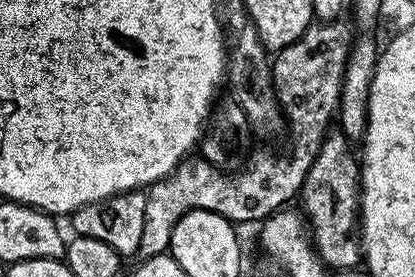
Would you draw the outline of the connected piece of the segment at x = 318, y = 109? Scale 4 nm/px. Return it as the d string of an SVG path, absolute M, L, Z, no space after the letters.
M344 19L316 21L297 41L290 43L290 47L279 50L271 58L274 91L286 122L286 132L292 136L288 157L260 149L237 173L223 173L226 171L221 166L212 165L200 155L192 155L181 161L170 176L147 186L141 258L165 256L172 248L174 227L178 227L178 221L190 211L214 211L233 223L263 223L301 196L316 152L340 111L344 68L354 40L353 26L349 22L348 25Z

